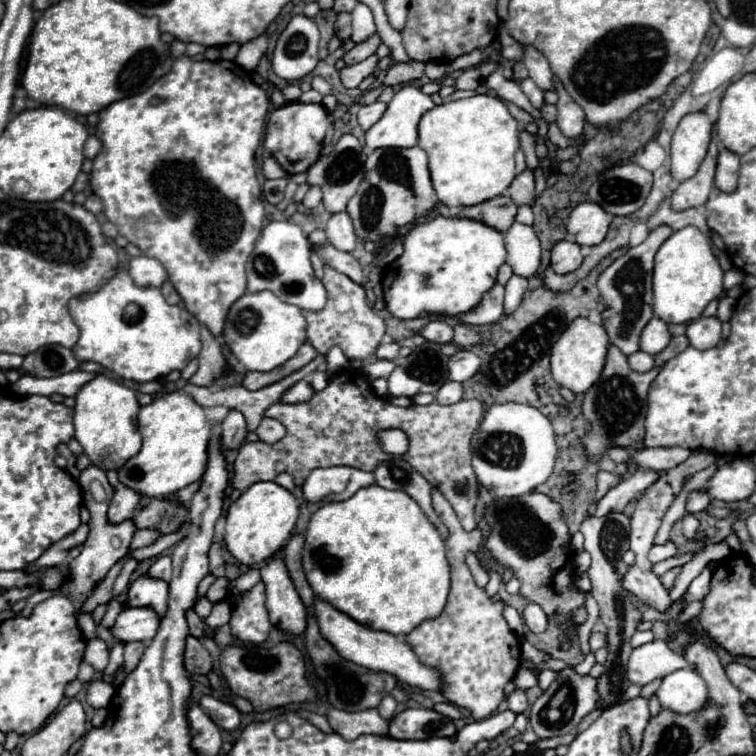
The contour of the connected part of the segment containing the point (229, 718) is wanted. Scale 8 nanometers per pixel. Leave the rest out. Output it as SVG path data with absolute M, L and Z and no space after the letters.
M203 696L199 700L199 706L203 708L203 712L223 730L237 730L239 728L239 710L223 700L217 700L213 696Z

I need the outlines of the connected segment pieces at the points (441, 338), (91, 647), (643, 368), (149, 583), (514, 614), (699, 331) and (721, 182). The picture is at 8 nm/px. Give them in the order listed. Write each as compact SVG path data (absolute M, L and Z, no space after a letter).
M431 320L421 328L421 336L429 342L437 342L437 344L447 344L453 340L453 330L451 330L451 322L445 320Z
M99 638L87 640L87 648L85 648L83 660L87 664L91 664L95 670L103 672L107 662L109 662L109 648L107 648L107 644L103 640L99 640Z
M639 350L639 352L635 352L635 354L629 356L629 366L635 372L649 372L655 366L655 358L651 354Z
M145 574L129 584L127 604L151 606L153 610L159 610L159 616L163 616L167 612L167 594L169 594L169 584L165 580Z
M505 604L505 606L503 606L503 616L505 616L505 620L507 620L507 624L509 624L511 628L525 628L523 618L519 616L519 612L517 612L513 606Z
M717 316L699 318L699 320L689 324L685 334L689 338L689 344L697 350L715 348L721 340L721 320Z
M729 150L719 152L717 160L717 174L715 174L715 186L723 192L733 192L739 178L739 156L731 154Z

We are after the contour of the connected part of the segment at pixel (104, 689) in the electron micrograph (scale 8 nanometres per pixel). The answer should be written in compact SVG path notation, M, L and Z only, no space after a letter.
M93 680L89 682L89 688L87 688L87 702L93 708L105 708L111 702L113 694L115 694L113 684L103 682L103 680Z

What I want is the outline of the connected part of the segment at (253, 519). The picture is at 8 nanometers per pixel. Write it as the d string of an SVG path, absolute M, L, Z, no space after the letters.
M257 482L247 488L239 500L227 510L225 524L225 548L243 566L257 566L269 560L283 544L293 536L295 522L299 518L299 502L293 494L275 482Z

